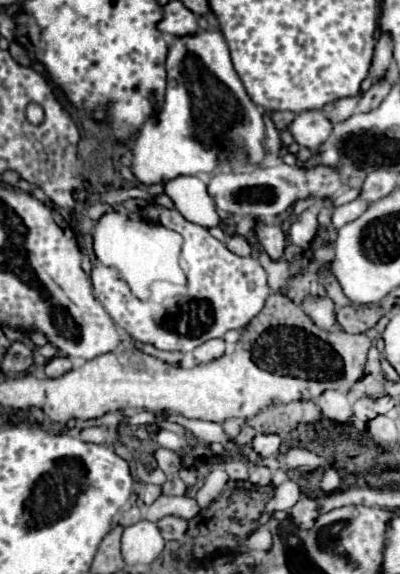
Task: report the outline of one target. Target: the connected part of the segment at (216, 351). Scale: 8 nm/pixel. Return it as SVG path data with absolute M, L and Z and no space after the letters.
M209 339L193 351L193 357L195 357L195 363L205 363L205 361L213 361L213 359L221 357L223 353L225 353L225 341Z

